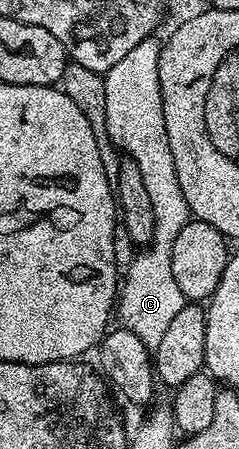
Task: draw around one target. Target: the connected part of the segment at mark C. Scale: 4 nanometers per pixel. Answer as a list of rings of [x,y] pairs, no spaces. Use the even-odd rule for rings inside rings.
[[[158,35],[145,38],[137,46],[133,46],[133,50],[129,50],[129,54],[125,54],[125,58],[121,58],[121,62],[117,62],[117,66],[113,66],[103,76],[104,92],[105,92],[105,126],[107,133],[111,139],[111,143],[115,145],[120,153],[126,154],[133,162],[137,162],[137,170],[141,170],[141,182],[145,182],[145,190],[149,194],[149,202],[153,202],[153,218],[155,225],[153,226],[153,238],[151,243],[146,245],[131,260],[131,265],[128,266],[127,272],[125,268],[125,275],[121,280],[121,287],[117,293],[117,320],[122,327],[137,334],[141,342],[147,349],[154,350],[161,342],[161,337],[165,334],[165,329],[173,323],[174,316],[180,312],[184,306],[184,298],[181,294],[181,289],[177,286],[177,281],[173,278],[173,262],[171,255],[173,254],[173,241],[177,239],[177,234],[181,234],[181,230],[187,224],[187,221],[192,219],[189,206],[185,202],[185,194],[181,194],[181,182],[177,182],[177,166],[173,166],[173,154],[169,150],[169,134],[165,134],[165,110],[163,109],[163,99],[161,98],[161,78],[159,77],[159,63],[161,62],[161,50],[163,49],[160,37]]]

